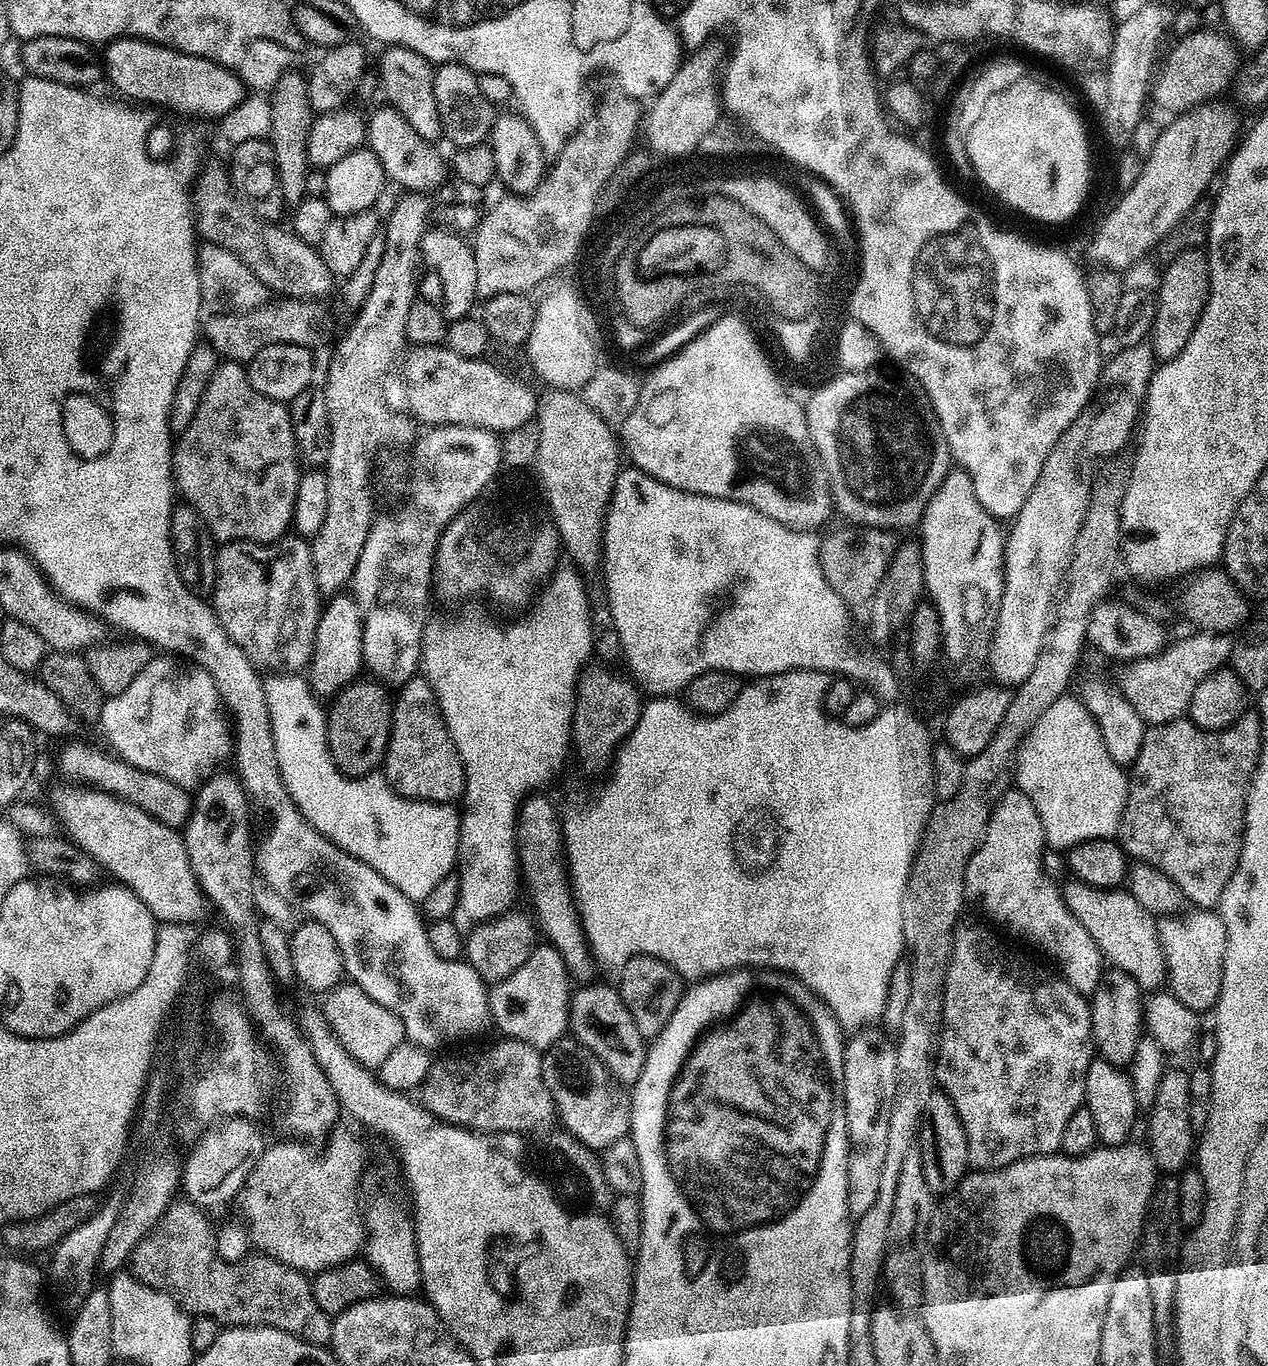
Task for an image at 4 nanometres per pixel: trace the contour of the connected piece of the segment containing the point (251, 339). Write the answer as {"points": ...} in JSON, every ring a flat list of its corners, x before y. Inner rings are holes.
{"points":[[276,298,253,312,218,312,203,321,202,336,228,362,250,361,271,344,297,344,312,350,328,332,328,312,322,305,315,300]]}

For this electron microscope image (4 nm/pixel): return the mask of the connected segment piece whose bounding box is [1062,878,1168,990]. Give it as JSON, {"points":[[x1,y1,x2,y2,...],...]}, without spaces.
{"points":[[1072,878,1063,885,1062,891,1070,914,1086,926,1090,938,1094,938,1098,950,1111,967,1133,976,1141,990,1159,989,1167,981,1168,967,1164,961,1157,917,1146,911,1127,890,1123,887,1099,888]]}

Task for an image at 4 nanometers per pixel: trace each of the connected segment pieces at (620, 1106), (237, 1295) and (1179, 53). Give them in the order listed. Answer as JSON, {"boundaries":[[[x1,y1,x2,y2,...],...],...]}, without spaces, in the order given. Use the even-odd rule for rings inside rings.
{"boundaries":[[[565,1038,543,1049,542,1078,556,1107,563,1131,593,1150,602,1150,610,1142,618,1142,629,1135,632,1126,632,1098,629,1089,615,1080,610,1070,589,1048,577,1040]],[[176,1198,172,1201,172,1204,165,1213,162,1214,160,1220,156,1224,156,1228,153,1229,148,1236,142,1238,137,1244,137,1248,133,1250,132,1257,130,1259,130,1272,146,1287,158,1288,163,1292,168,1292,169,1295,177,1301,177,1303,188,1314,193,1317,197,1316,209,1316,211,1320,215,1320,217,1324,221,1326,231,1326,233,1328,273,1328,274,1330,282,1330,286,1334,296,1336,300,1340,304,1340,307,1344,319,1344,321,1346,327,1345,332,1339,332,1321,333,1317,328,1316,323,1310,322,1306,318,1306,318,1302,314,1302,314,1294,312,1293,312,1285,309,1277,305,1273,294,1270,290,1266,286,1266,282,1262,278,1262,274,1258,265,1256,263,1254,249,1254,245,1260,240,1260,236,1264,226,1262,216,1252,216,1228,214,1224,208,1221,209,1213,192,1203,187,1198]],[[1199,30,1177,39,1168,61,1164,65,1161,63,1155,73,1150,96,1153,101,1156,99,1158,107,1172,112,1168,114,1183,114,1219,97,1216,95,1223,90,1224,79,1228,75,1229,79,1237,71,1238,63,1236,64,1236,52,1232,49,1233,41,1227,35,1215,36,1214,33,1206,31]]]}

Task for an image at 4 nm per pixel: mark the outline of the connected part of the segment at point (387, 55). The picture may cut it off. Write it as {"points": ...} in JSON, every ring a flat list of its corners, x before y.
{"points":[[388,46,380,56,378,73,382,96,389,105,396,108,398,114,406,118,411,129,422,138,436,142,443,137,442,123,438,116,437,103,434,100,434,68,429,60,409,48]]}

